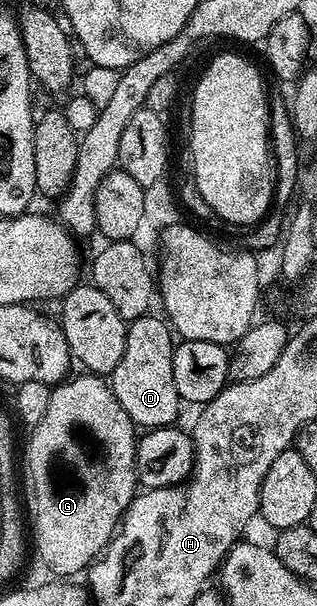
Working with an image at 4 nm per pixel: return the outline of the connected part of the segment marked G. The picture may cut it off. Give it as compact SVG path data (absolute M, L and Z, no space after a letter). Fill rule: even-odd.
M82 375L83 377L68 376L59 382L51 390L51 398L49 399L49 408L46 409L45 415L41 418L41 423L37 423L30 430L31 438L27 441L27 450L22 450L21 461L27 464L27 477L31 481L35 481L31 493L35 498L31 501L31 509L35 512L35 522L30 522L29 529L33 534L33 553L43 560L43 565L47 569L52 569L52 574L58 575L60 578L67 579L71 573L82 574L84 570L90 566L91 562L102 553L103 548L109 544L115 531L119 527L119 522L123 520L123 513L131 506L131 500L134 499L137 492L137 482L135 480L135 443L137 440L137 426L129 419L129 415L125 415L125 407L121 407L121 403L117 403L117 399L113 395L110 384L102 376L99 375Z

